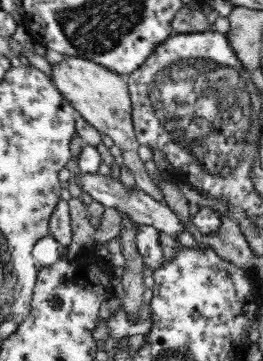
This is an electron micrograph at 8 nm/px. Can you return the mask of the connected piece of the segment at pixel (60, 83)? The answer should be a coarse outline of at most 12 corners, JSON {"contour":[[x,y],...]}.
{"contour":[[89,59],[52,63],[58,91],[110,135],[137,188],[165,196],[138,156],[124,75]]}

